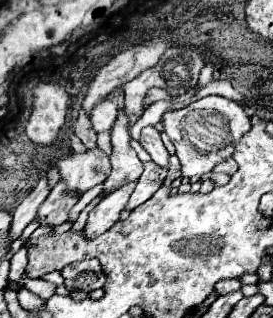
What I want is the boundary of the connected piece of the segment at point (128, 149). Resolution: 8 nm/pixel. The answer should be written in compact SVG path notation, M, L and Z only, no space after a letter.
M120 109L118 119L112 127L112 145L114 145L114 151L110 155L112 171L104 181L104 193L110 193L126 183L136 181L144 171L144 163L138 159L136 151L130 145L128 127L130 127L130 121L126 119L126 111Z

